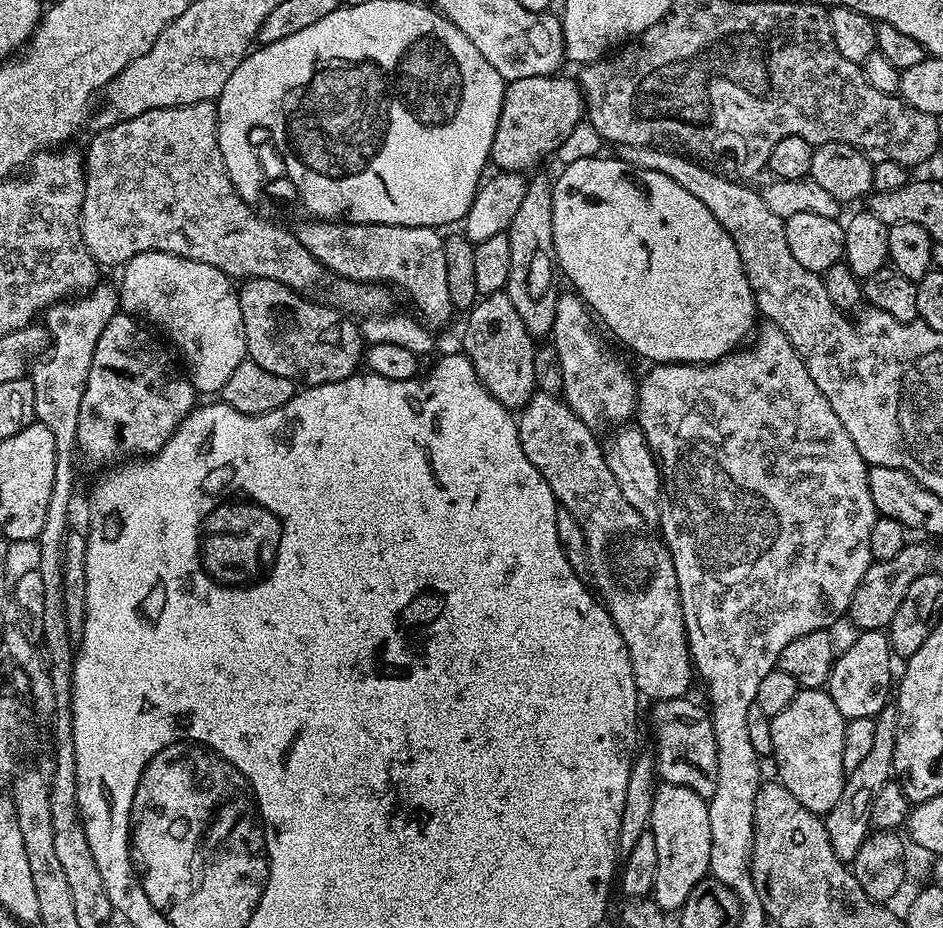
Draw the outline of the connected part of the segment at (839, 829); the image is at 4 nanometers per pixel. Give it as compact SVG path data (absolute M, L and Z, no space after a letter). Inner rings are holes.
M889 706L880 711L875 717L876 729L874 730L874 743L866 754L866 759L858 766L858 770L847 773L842 798L823 817L826 834L830 838L830 846L834 846L834 854L845 862L851 862L862 850L862 842L870 834L870 806L882 790L882 786L890 783L893 775L892 763L894 762L894 742L896 741L896 709Z

